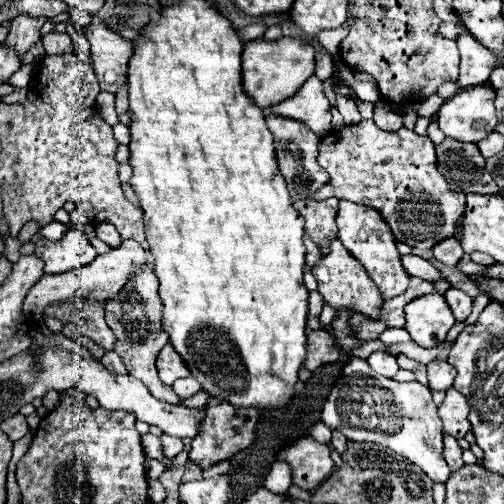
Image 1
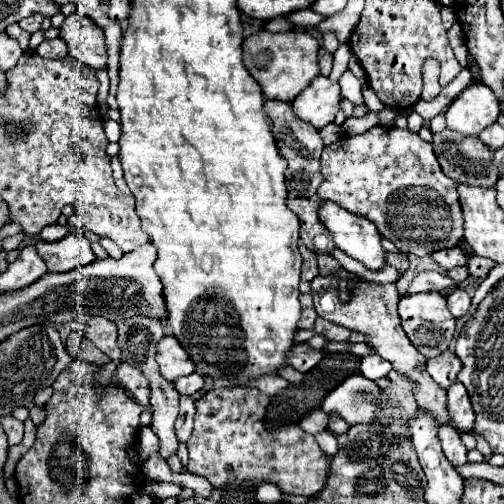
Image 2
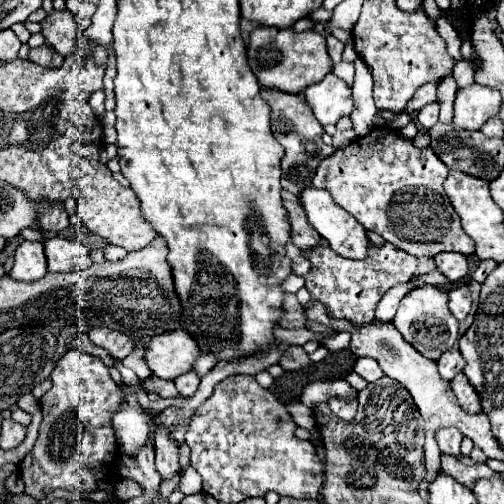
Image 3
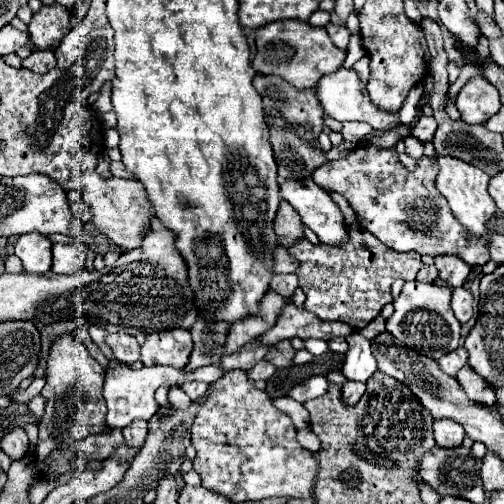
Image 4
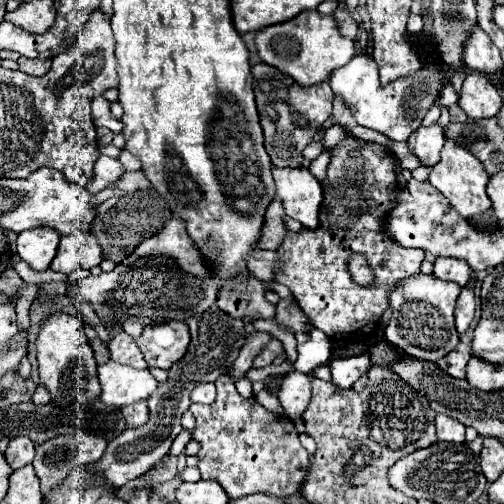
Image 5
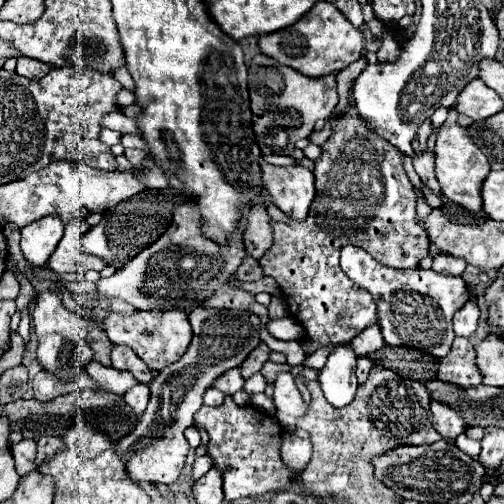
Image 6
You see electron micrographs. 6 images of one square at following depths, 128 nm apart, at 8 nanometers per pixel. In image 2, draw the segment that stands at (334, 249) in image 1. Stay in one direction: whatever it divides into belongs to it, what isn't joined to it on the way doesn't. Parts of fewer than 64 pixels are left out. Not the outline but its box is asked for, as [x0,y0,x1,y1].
[312,274,448,424]

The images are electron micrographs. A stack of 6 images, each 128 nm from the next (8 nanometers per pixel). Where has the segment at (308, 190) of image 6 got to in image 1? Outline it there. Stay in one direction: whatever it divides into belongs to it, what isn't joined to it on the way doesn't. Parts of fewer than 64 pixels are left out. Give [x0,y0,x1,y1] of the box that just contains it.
[336,200,410,300]

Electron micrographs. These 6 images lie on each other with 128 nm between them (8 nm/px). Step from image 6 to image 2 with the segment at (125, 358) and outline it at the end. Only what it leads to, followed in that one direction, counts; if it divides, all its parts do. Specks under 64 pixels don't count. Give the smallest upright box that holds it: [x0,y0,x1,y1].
[86,316,120,360]

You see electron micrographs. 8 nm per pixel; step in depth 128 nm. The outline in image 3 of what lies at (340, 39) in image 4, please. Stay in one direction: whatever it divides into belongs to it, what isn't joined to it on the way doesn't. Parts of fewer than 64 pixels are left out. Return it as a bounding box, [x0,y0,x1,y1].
[326,34,344,64]

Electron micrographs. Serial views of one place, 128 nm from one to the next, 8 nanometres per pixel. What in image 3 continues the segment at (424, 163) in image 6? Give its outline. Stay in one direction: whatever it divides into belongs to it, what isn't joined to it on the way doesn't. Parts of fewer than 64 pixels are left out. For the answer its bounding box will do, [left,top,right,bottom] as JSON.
[418,102,440,130]

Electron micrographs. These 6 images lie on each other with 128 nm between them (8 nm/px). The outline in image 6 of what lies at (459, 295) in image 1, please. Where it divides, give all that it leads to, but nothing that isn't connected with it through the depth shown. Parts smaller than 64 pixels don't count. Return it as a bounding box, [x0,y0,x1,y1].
[454,300,478,338]

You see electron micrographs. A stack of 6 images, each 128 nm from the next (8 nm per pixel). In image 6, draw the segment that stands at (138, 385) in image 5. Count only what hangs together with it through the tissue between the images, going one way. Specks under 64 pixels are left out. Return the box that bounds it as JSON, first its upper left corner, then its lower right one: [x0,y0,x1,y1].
[86,360,140,396]

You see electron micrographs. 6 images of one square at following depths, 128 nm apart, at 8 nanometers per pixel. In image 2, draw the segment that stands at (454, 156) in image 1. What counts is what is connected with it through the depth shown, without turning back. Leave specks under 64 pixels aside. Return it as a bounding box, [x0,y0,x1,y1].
[432,130,498,188]

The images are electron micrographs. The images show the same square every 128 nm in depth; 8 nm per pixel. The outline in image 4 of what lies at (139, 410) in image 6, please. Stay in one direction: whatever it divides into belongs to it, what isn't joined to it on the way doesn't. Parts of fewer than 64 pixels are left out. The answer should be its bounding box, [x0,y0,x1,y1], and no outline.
[124,422,146,448]

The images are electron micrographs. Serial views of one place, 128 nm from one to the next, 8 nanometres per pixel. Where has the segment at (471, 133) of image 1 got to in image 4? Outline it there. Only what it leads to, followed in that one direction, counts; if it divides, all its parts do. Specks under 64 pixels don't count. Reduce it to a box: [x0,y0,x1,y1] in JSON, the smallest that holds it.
[456,76,500,124]

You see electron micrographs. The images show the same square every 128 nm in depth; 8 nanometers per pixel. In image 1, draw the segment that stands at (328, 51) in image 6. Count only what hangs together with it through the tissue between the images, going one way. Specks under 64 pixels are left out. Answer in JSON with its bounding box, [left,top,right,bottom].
[242,38,314,108]

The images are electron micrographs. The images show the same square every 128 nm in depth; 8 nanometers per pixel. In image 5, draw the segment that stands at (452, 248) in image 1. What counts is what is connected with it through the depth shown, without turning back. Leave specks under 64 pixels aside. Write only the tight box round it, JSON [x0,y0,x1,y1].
[434,258,472,286]

